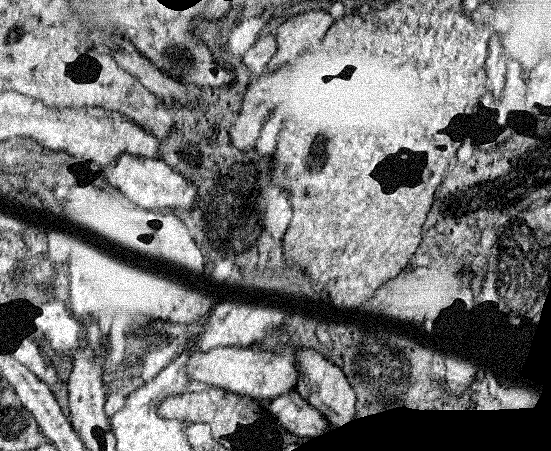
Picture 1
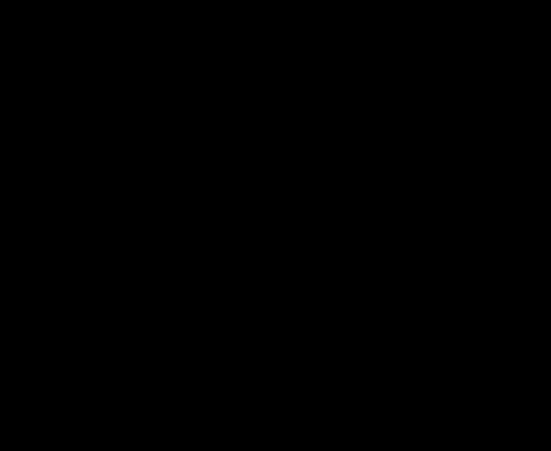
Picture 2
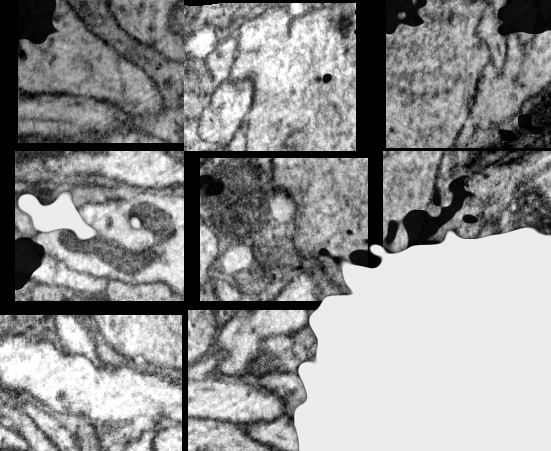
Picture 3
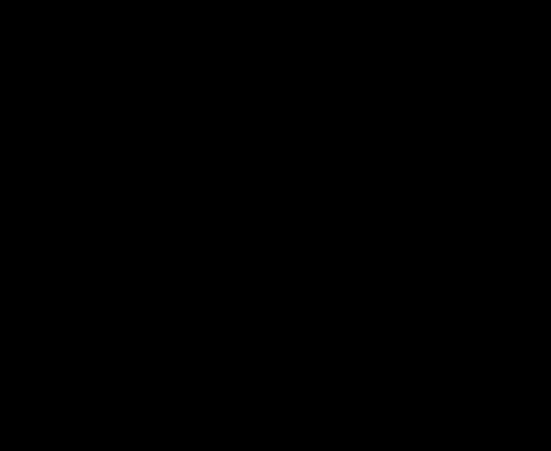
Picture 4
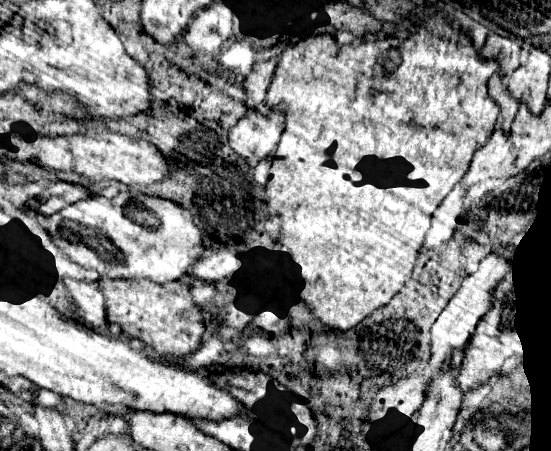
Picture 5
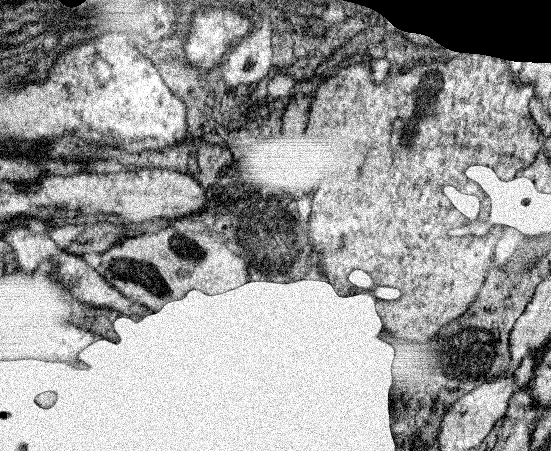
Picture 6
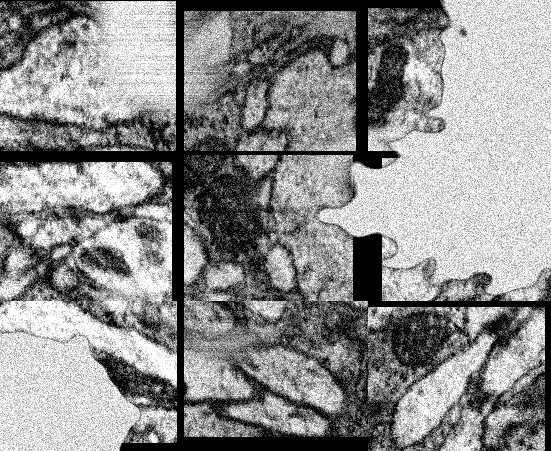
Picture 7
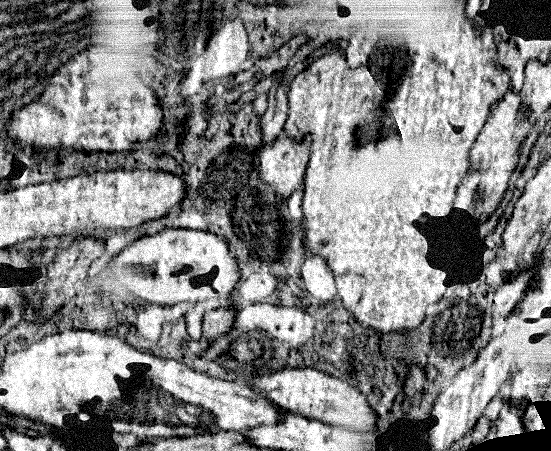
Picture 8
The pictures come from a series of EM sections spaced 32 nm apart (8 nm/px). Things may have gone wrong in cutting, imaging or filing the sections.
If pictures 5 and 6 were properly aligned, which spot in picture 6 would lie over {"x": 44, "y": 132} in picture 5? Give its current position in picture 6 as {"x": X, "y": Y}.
{"x": 88, "y": 170}

